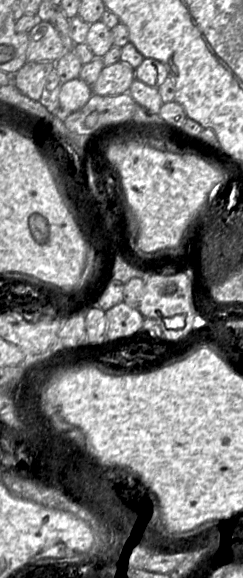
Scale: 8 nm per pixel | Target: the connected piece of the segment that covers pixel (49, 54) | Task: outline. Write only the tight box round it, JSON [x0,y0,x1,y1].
[27,21,69,62]

